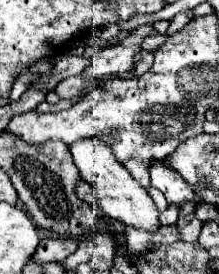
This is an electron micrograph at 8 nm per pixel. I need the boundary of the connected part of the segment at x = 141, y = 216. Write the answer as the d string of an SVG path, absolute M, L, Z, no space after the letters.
M80 139L78 143L70 145L72 159L80 171L80 177L88 181L98 197L98 207L112 219L126 223L128 227L156 231L158 229L158 211L142 185L138 185L132 175L114 159L110 147L100 139Z

